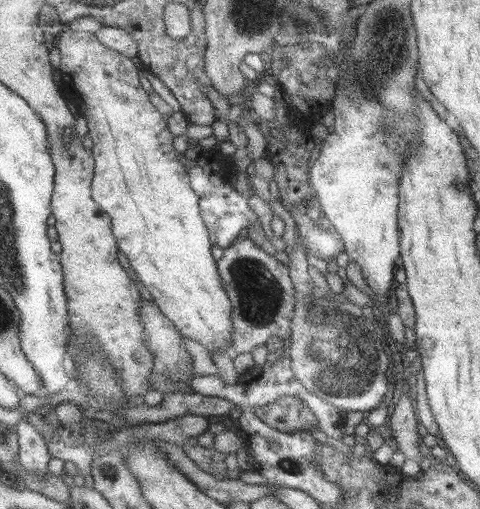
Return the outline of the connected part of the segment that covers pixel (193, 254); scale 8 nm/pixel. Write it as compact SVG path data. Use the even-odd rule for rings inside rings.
M65 30L61 33L57 48L60 50L61 65L58 69L62 75L62 88L64 94L70 100L72 100L79 111L79 114L88 122L88 132L92 136L94 147L92 148L95 156L95 177L93 180L93 197L96 202L99 202L99 206L104 212L110 215L112 218L112 230L115 234L119 250L127 256L131 268L139 277L141 283L147 288L151 294L153 300L157 305L167 314L168 318L172 319L177 329L186 338L191 338L194 342L201 344L211 355L212 352L229 352L232 350L232 331L233 331L233 306L228 292L224 289L224 280L220 275L219 261L212 256L212 240L210 232L207 228L207 224L203 220L203 215L200 207L200 195L192 188L191 176L189 174L189 166L185 166L178 160L180 158L180 152L176 150L175 138L170 128L168 128L168 121L166 115L160 112L155 103L151 101L151 93L146 92L142 88L142 82L140 82L140 70L142 67L137 66L134 60L128 55L122 54L120 51L114 50L106 46L97 37L96 32L88 31L74 31Z

